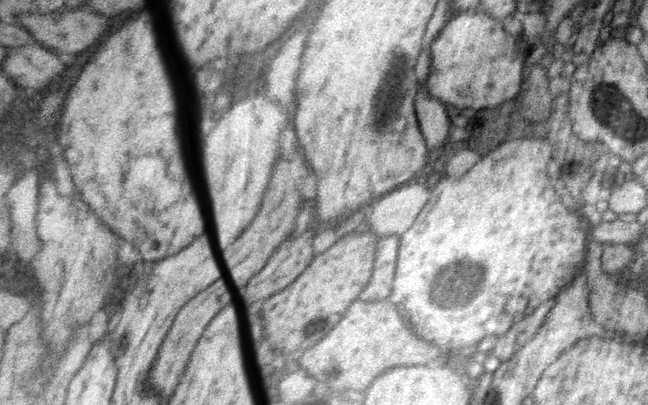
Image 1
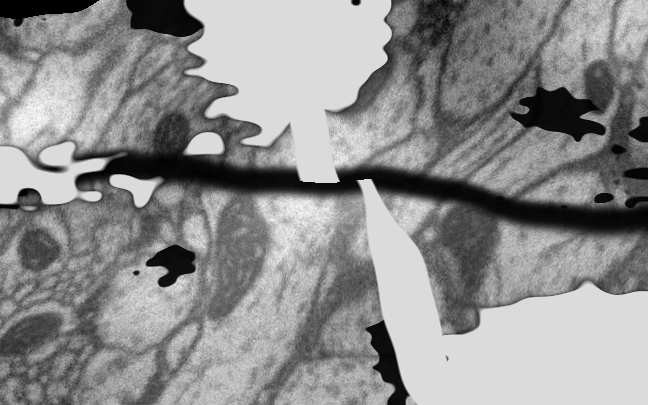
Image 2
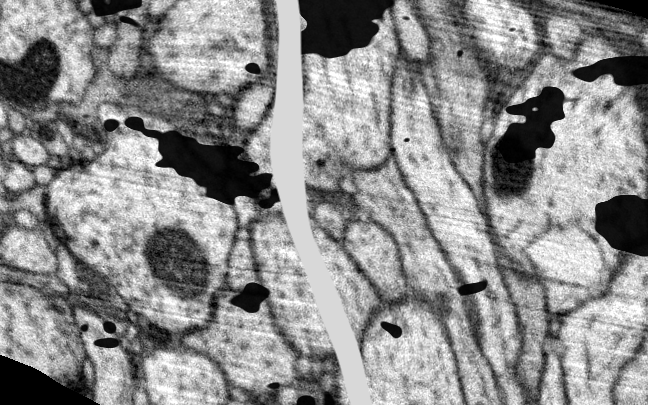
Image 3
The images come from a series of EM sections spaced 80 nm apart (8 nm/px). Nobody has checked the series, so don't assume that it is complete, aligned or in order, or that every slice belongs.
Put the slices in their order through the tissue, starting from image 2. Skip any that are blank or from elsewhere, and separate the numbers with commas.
2, 1, 3

